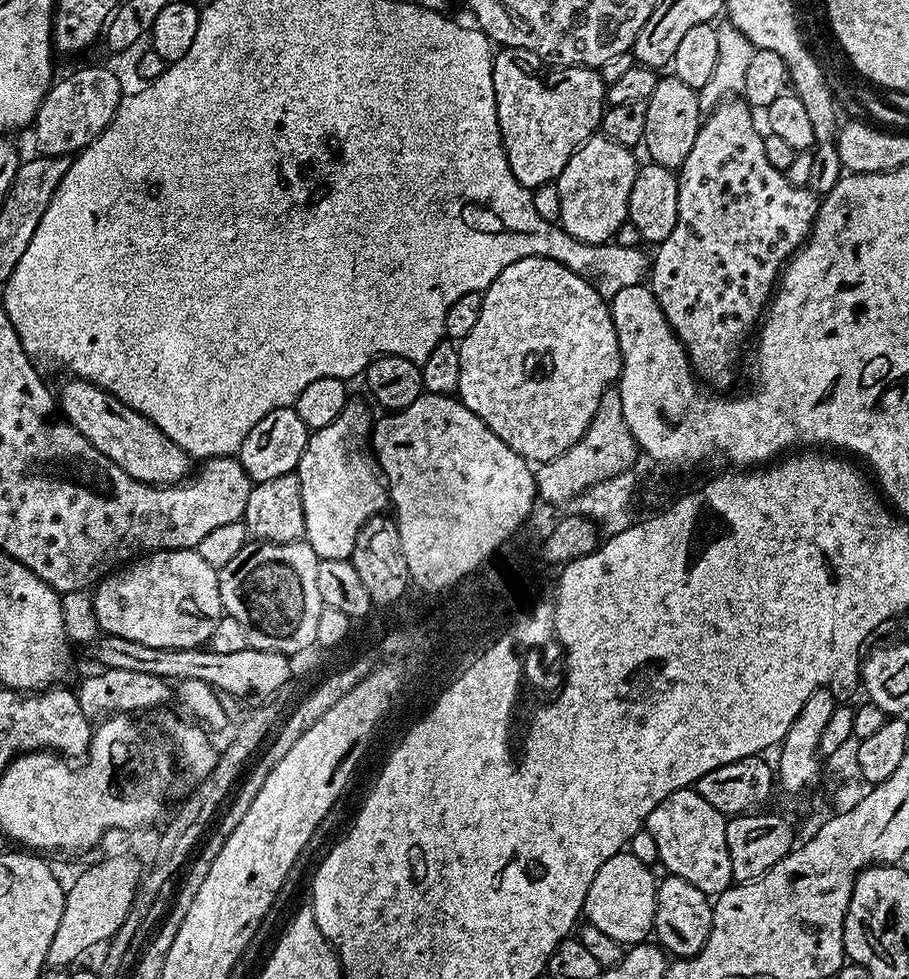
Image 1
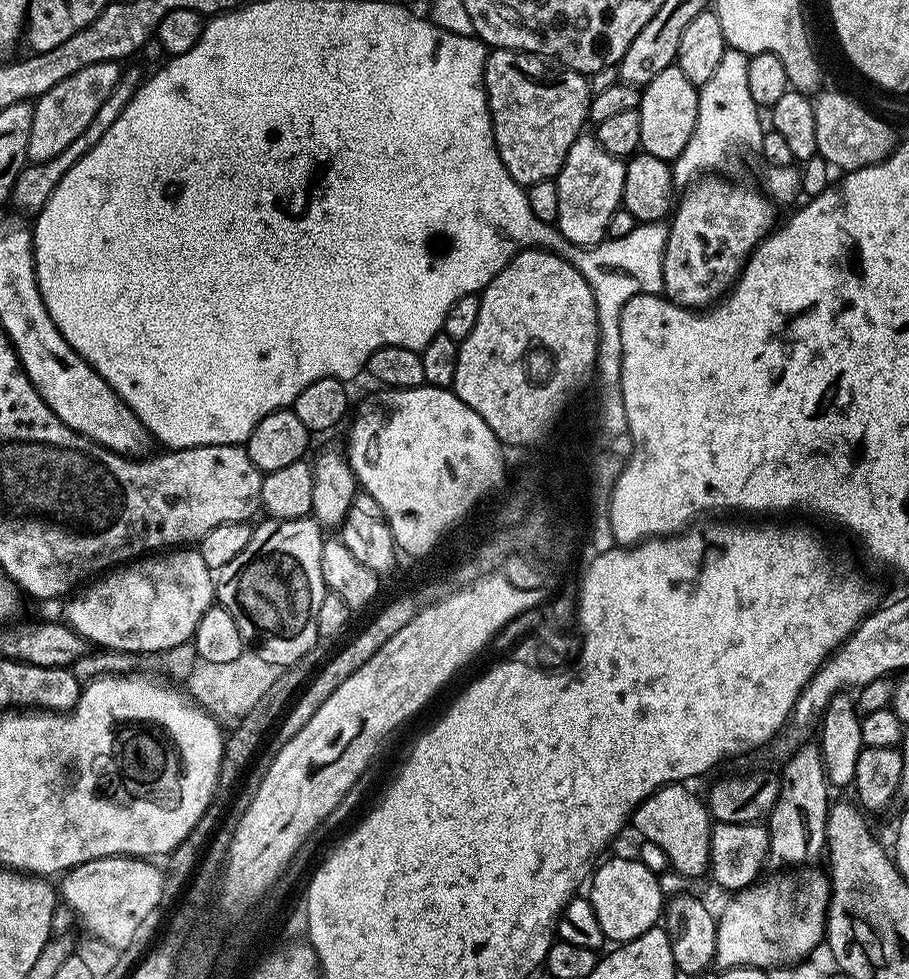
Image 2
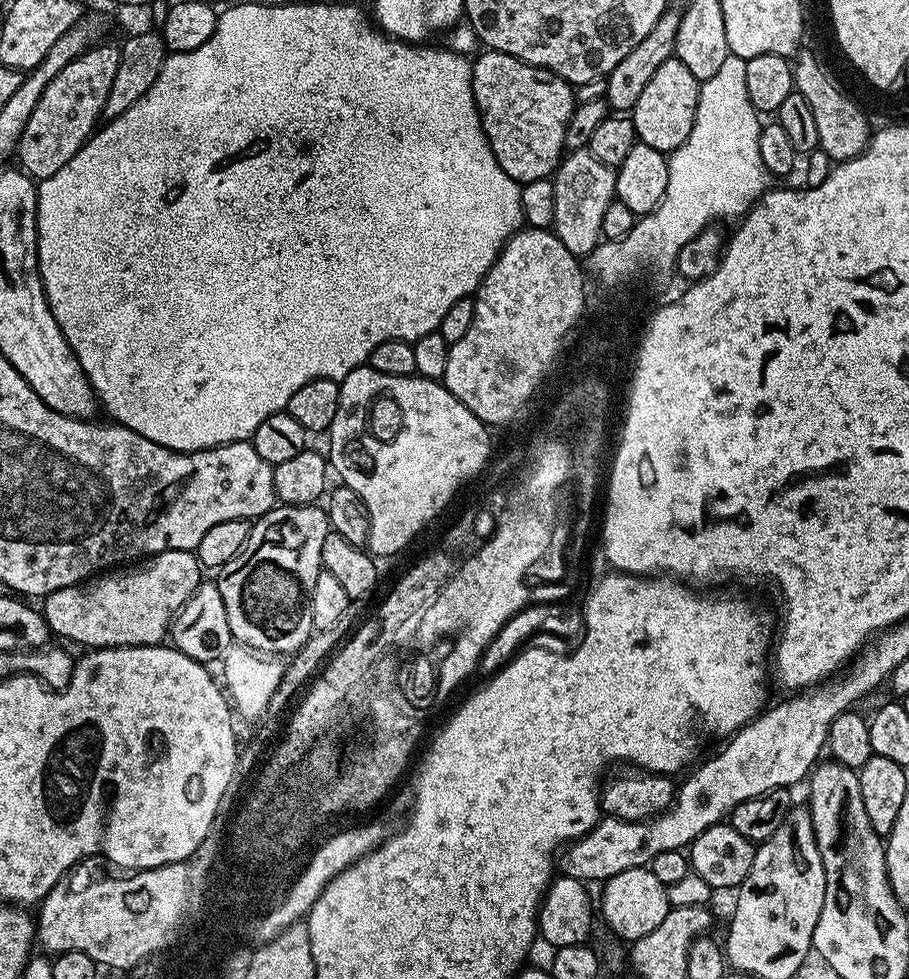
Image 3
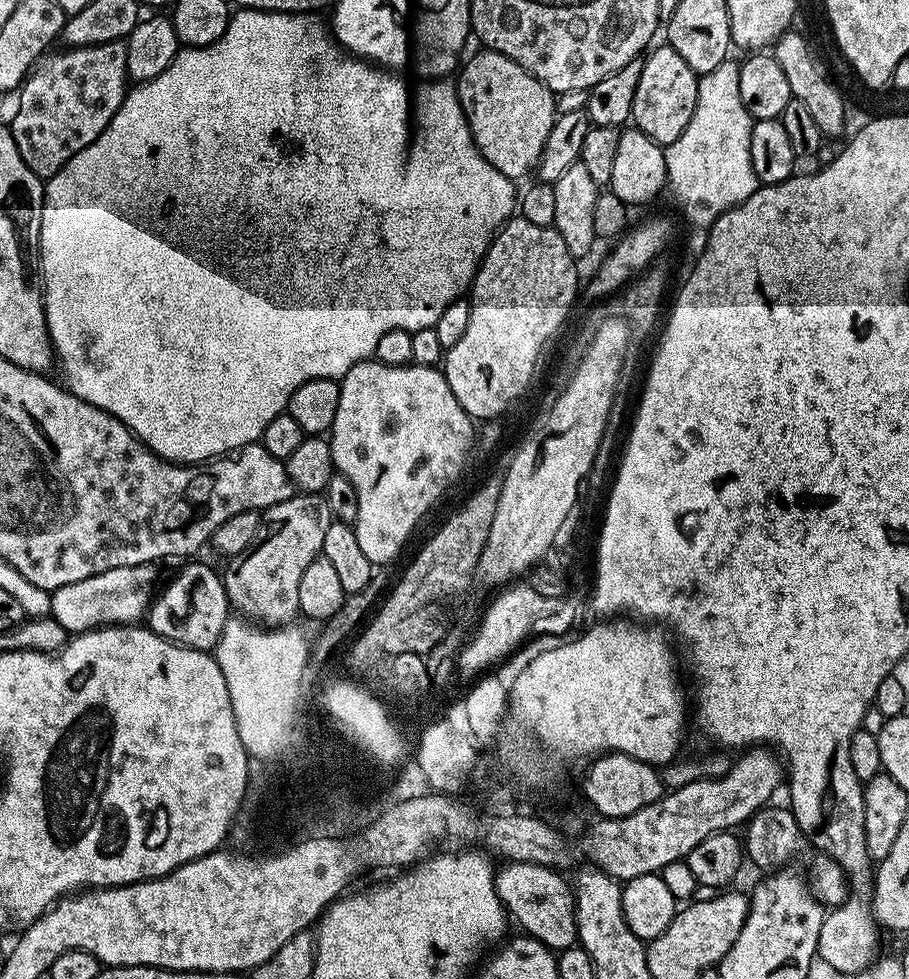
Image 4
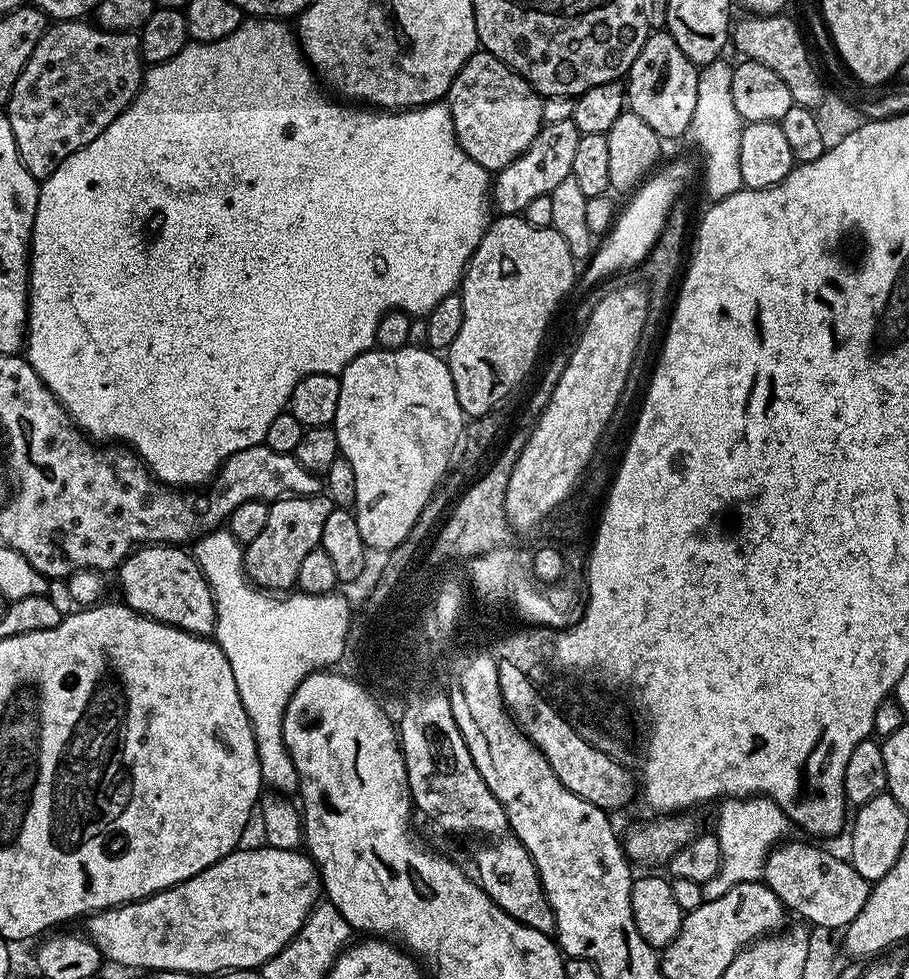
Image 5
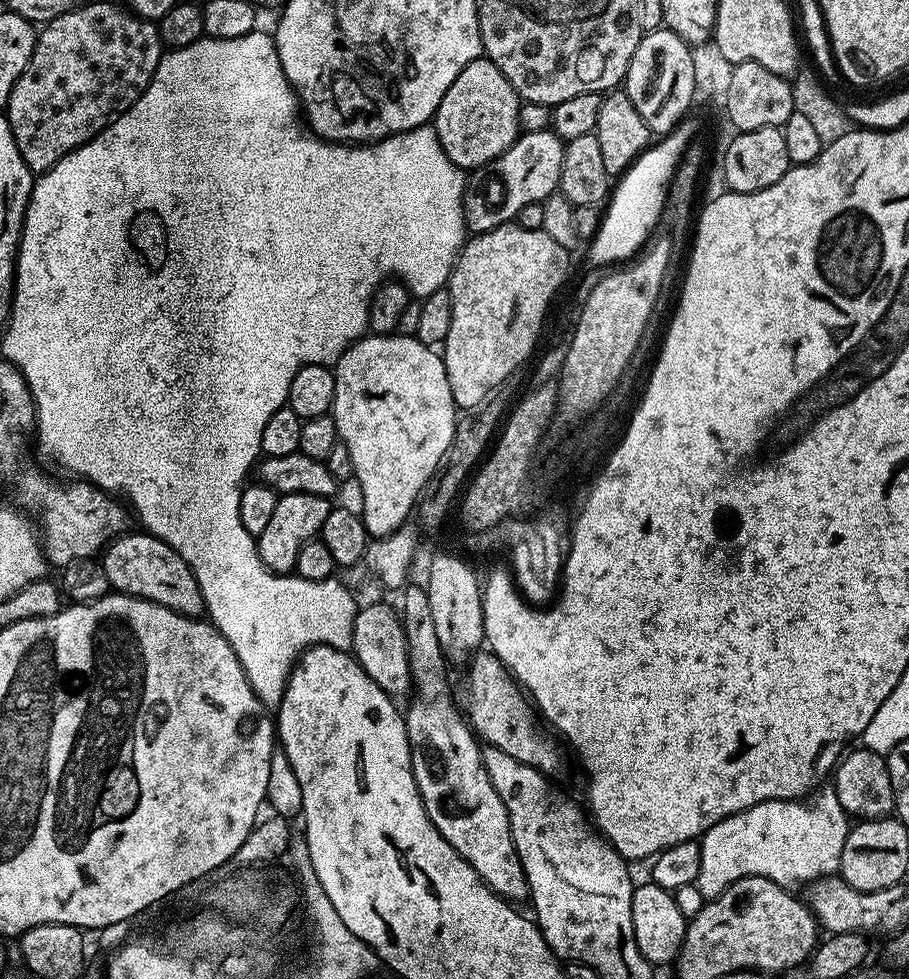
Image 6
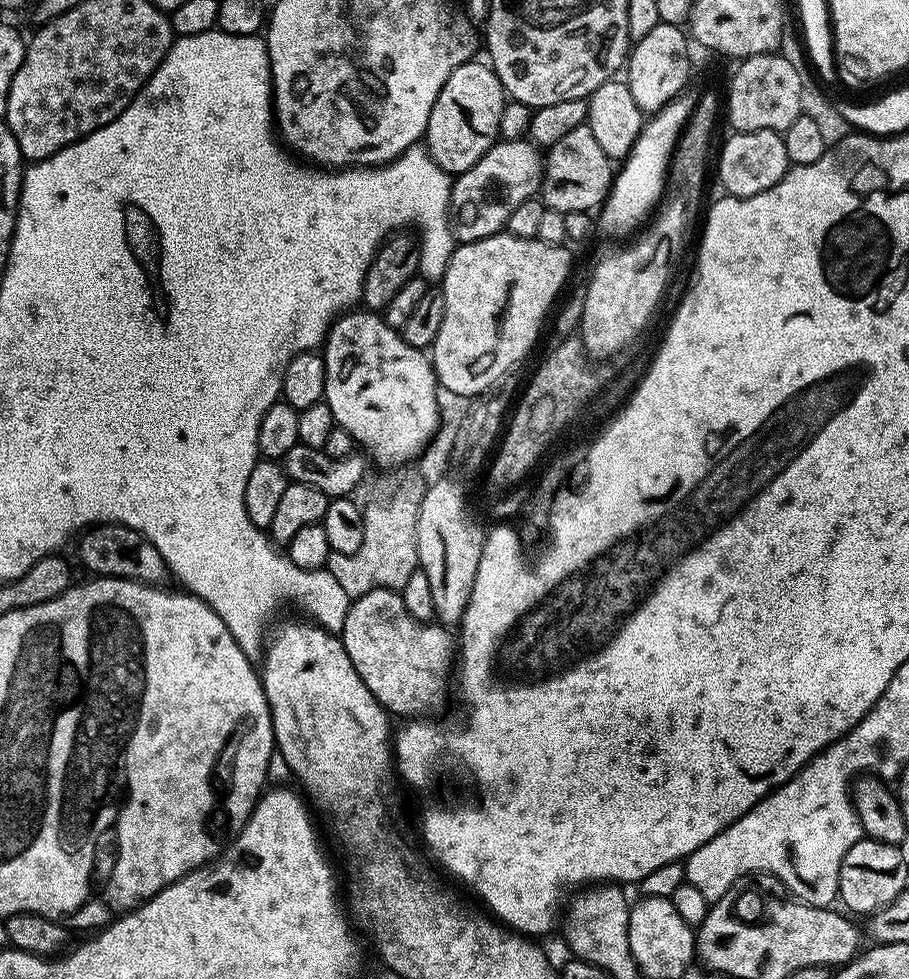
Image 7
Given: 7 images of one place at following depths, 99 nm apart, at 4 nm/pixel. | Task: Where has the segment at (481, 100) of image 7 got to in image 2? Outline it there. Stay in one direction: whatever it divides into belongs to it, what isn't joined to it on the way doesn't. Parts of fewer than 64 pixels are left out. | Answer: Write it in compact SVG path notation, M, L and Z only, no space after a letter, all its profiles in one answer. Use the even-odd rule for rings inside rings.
M500 48L489 51L488 61L484 64L484 89L488 95L488 112L492 116L494 142L498 146L498 154L510 174L510 178L514 178L514 182L525 186L534 182L551 180L560 173L562 166L566 162L566 154L570 154L570 146L574 146L576 139L585 131L584 124L587 125L589 123L588 107L594 95L593 89L588 89L589 77L585 73L573 72L571 68L565 68L563 66L551 66L552 68L547 68L544 64L547 63L541 57L533 56L531 52L518 52L514 49Z

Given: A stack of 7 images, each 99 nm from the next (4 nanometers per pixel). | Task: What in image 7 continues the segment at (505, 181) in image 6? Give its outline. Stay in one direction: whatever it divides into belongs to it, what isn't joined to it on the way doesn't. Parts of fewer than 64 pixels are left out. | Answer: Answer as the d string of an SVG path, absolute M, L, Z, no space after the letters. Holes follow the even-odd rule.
M504 140L490 150L470 170L459 173L452 182L452 197L448 215L453 237L461 244L469 244L505 231L510 214L521 202L533 199L544 180L544 156L531 140Z

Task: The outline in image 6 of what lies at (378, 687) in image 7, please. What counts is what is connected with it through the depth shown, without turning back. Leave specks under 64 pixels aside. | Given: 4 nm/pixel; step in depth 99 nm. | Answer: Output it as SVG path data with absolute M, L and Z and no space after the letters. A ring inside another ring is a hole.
M379 602L359 609L354 622L351 655L362 666L362 670L383 692L393 698L400 698L404 691L409 691L408 647L404 644L404 626L400 623L397 609L387 603ZM488 650L477 651L471 657L470 663L472 669L468 672L466 720L473 733L487 747L502 750L510 754L510 758L518 758L520 764L528 764L543 772L545 776L555 778L564 768L565 745L541 727L534 715L532 701L504 669L504 663L495 654Z

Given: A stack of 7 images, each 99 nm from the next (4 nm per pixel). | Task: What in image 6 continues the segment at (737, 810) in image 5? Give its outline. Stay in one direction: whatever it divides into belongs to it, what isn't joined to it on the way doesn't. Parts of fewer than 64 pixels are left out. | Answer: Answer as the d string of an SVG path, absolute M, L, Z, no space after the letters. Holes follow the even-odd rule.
M824 786L807 799L767 800L745 812L734 814L718 822L699 841L702 854L702 870L698 870L695 886L701 891L705 901L716 899L734 882L747 876L765 876L784 888L795 889L795 884L807 886L813 880L823 880L831 876L840 867L842 846L846 846L850 817L842 802L838 802L835 787Z

